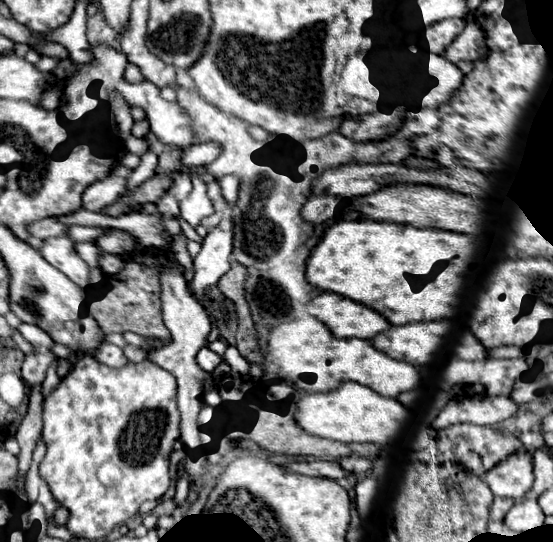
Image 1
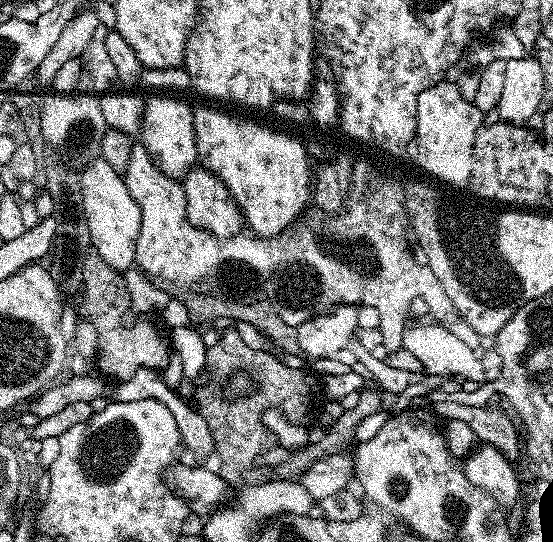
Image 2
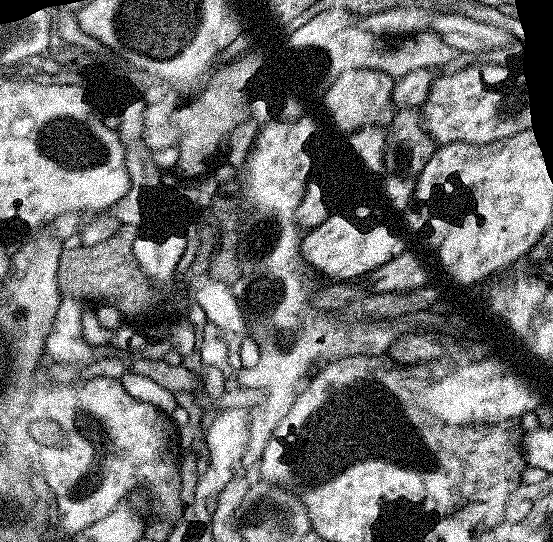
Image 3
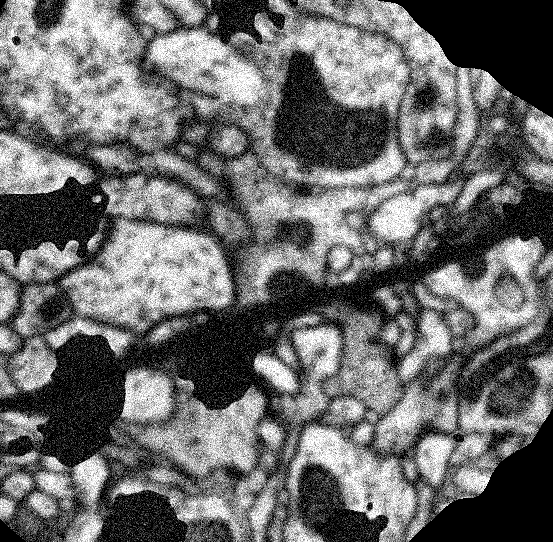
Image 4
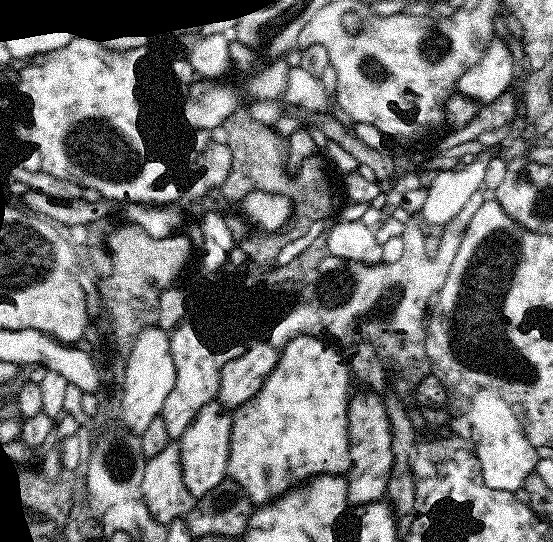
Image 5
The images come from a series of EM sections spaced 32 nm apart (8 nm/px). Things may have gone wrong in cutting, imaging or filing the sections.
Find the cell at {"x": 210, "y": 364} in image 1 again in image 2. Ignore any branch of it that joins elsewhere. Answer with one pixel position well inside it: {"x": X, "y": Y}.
{"x": 185, "y": 339}

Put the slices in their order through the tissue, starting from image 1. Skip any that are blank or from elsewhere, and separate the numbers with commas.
1, 3, 4, 5, 2

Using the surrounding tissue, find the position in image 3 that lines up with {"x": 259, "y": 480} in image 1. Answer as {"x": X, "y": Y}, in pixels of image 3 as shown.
{"x": 196, "y": 54}

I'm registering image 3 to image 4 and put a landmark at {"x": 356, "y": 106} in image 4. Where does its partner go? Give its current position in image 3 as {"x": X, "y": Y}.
{"x": 344, "y": 474}

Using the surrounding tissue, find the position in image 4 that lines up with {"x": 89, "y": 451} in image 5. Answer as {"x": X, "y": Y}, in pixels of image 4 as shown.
{"x": 23, "y": 426}

